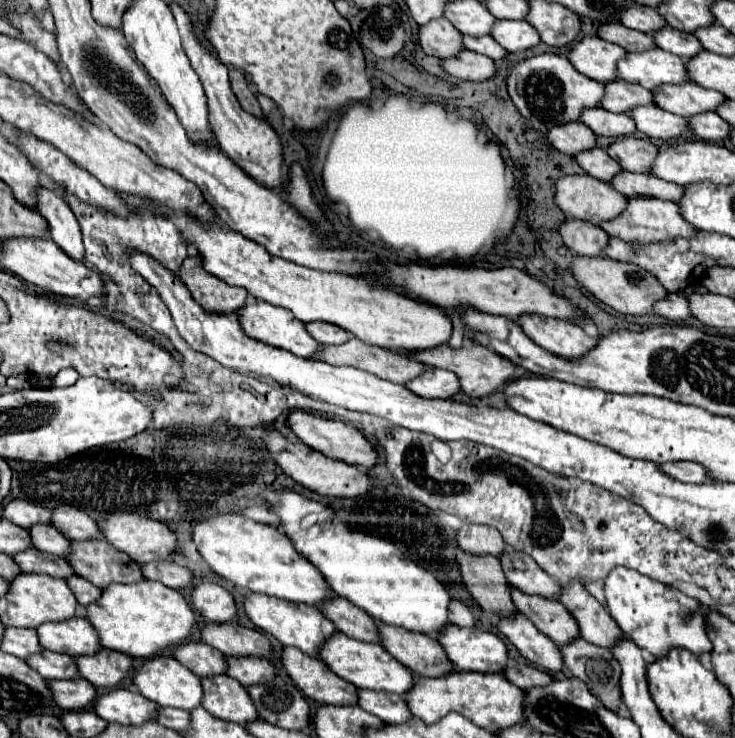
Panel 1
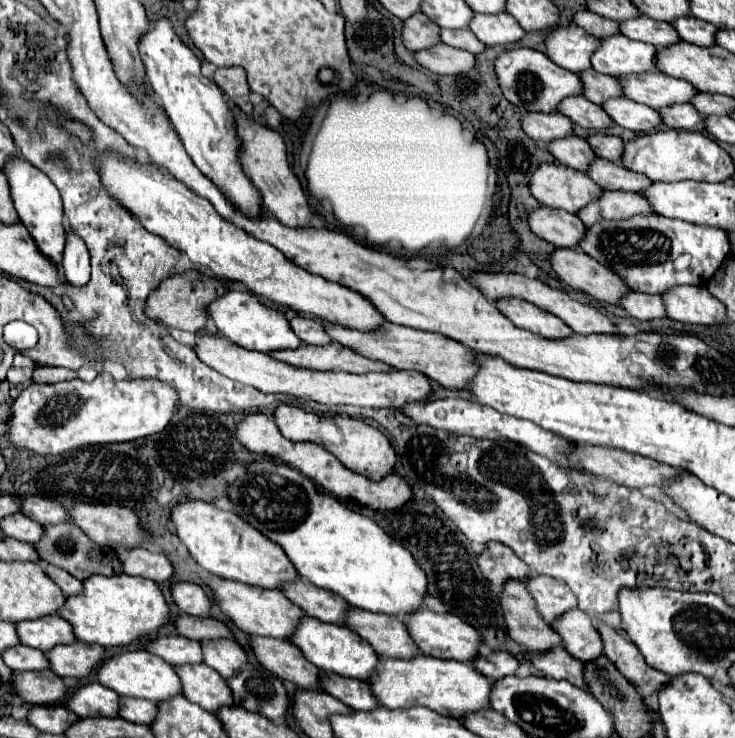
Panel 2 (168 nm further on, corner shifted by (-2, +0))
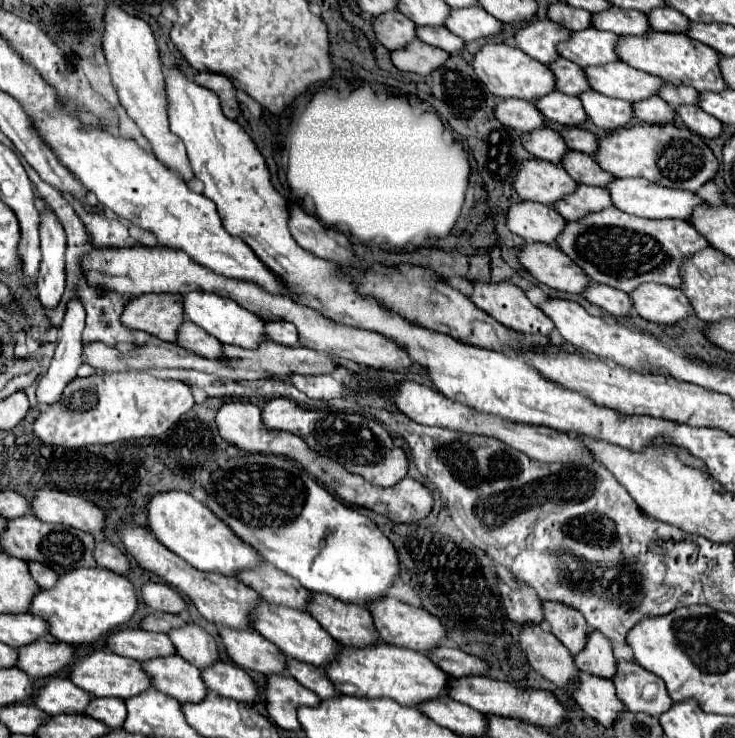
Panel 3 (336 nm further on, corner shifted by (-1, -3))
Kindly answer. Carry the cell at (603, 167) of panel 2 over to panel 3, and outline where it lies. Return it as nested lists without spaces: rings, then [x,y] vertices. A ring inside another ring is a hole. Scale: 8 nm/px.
[[[567,151],[567,155],[563,157],[563,161],[559,161],[559,165],[563,165],[563,169],[577,183],[605,187],[609,181],[613,181],[609,173],[605,173],[603,169],[599,169],[599,165],[595,165],[595,159],[591,155],[581,151]]]

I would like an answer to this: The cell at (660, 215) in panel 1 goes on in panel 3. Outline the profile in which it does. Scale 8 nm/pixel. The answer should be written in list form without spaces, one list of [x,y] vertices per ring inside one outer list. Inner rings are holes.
[[[579,183],[575,193],[563,197],[563,201],[557,201],[553,207],[565,219],[579,219],[587,213],[595,213],[599,209],[611,207],[611,197],[607,197],[607,191],[601,187]]]

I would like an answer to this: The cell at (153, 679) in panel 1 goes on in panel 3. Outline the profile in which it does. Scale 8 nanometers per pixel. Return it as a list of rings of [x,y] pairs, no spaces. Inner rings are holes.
[[[93,651],[91,655],[77,659],[71,665],[71,673],[69,673],[69,681],[73,681],[79,689],[95,695],[95,697],[119,697],[119,699],[127,699],[133,695],[139,695],[141,691],[153,687],[151,679],[143,673],[141,663],[137,663],[135,659],[127,659],[121,655],[115,655],[111,651]]]

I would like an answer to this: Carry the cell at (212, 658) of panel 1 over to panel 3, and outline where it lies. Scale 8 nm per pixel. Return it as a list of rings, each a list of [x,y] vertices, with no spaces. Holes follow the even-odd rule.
[[[117,629],[107,637],[105,647],[135,661],[175,655],[175,647],[165,633],[151,633],[143,629]]]

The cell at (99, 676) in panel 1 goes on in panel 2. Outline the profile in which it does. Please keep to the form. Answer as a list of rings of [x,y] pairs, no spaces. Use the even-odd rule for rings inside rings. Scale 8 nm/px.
[[[86,642],[64,644],[52,648],[48,660],[52,662],[52,672],[62,678],[86,678],[102,664],[104,648]]]

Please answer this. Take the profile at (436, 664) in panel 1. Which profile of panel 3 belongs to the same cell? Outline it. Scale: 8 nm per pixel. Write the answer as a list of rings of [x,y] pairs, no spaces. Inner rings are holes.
[[[309,593],[307,613],[317,619],[323,629],[345,647],[363,647],[377,643],[371,613],[363,605],[335,601],[325,593]]]

